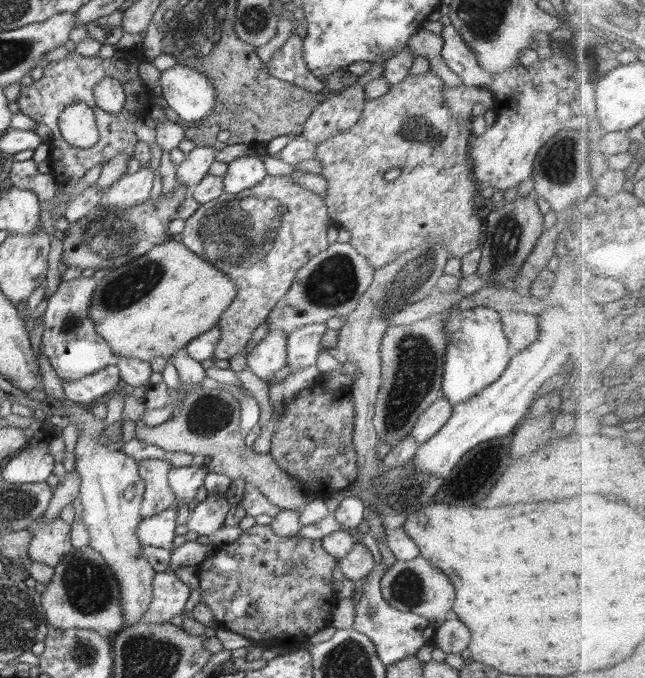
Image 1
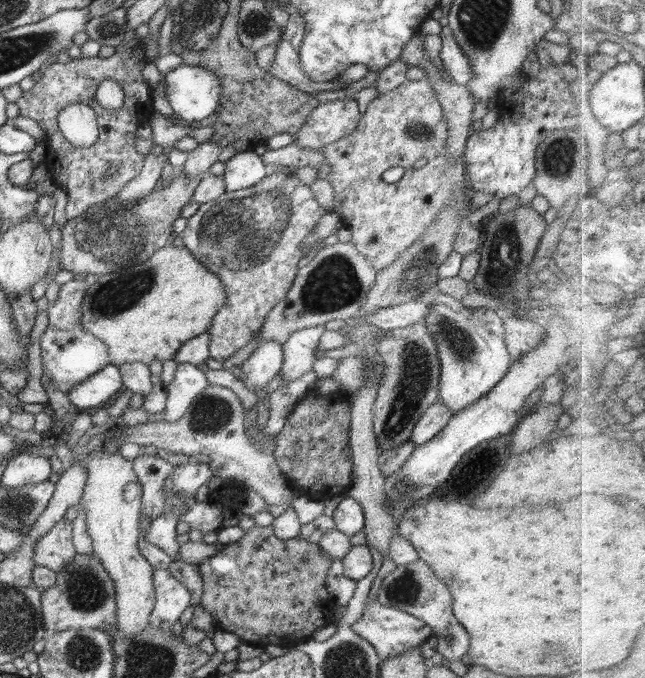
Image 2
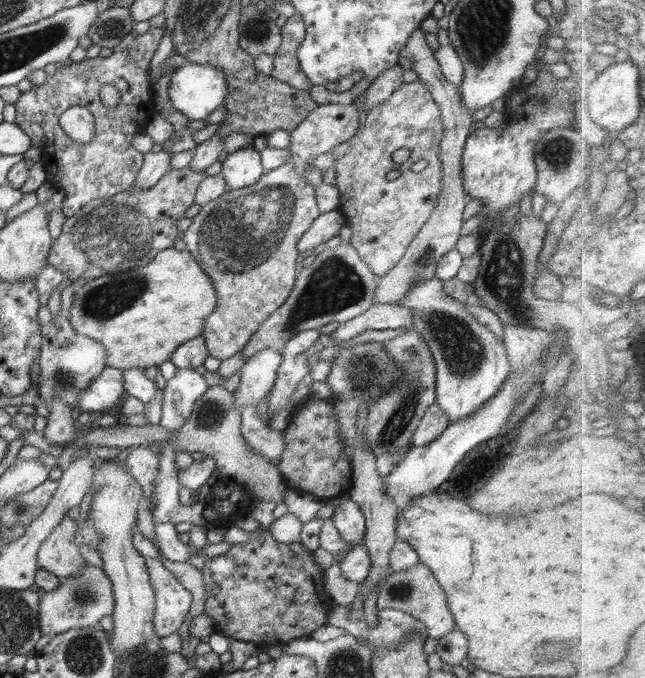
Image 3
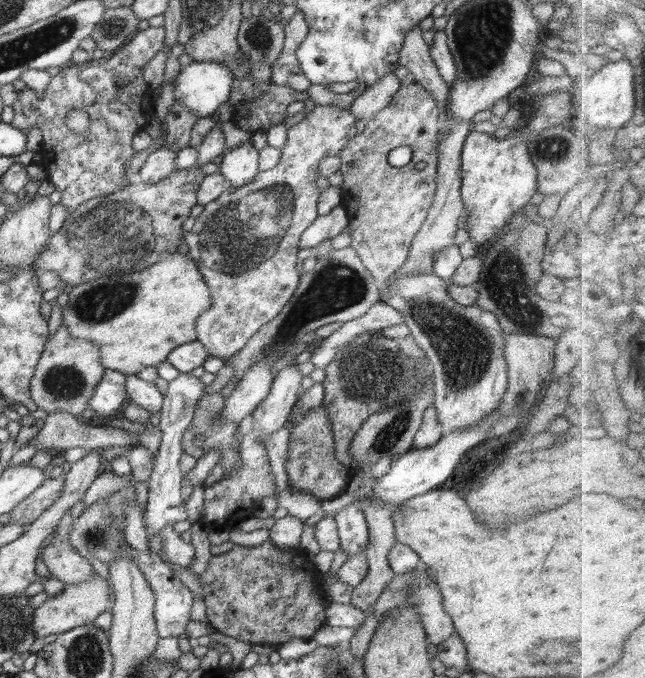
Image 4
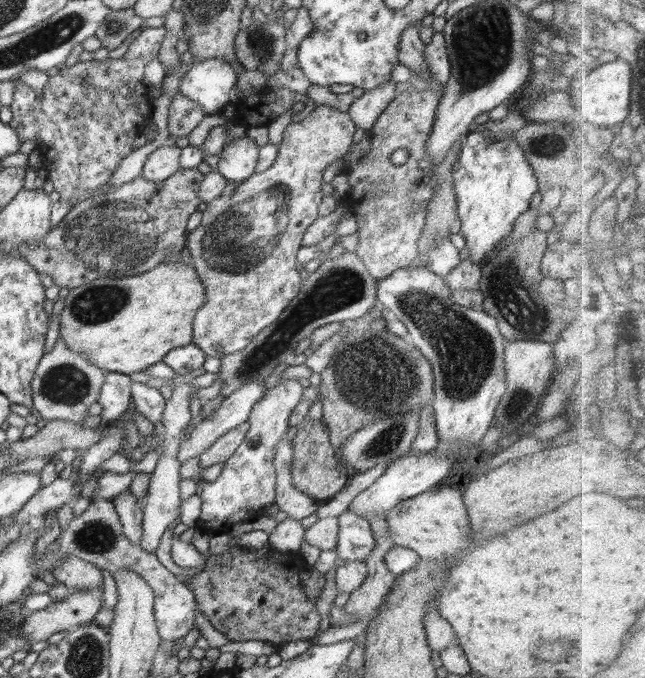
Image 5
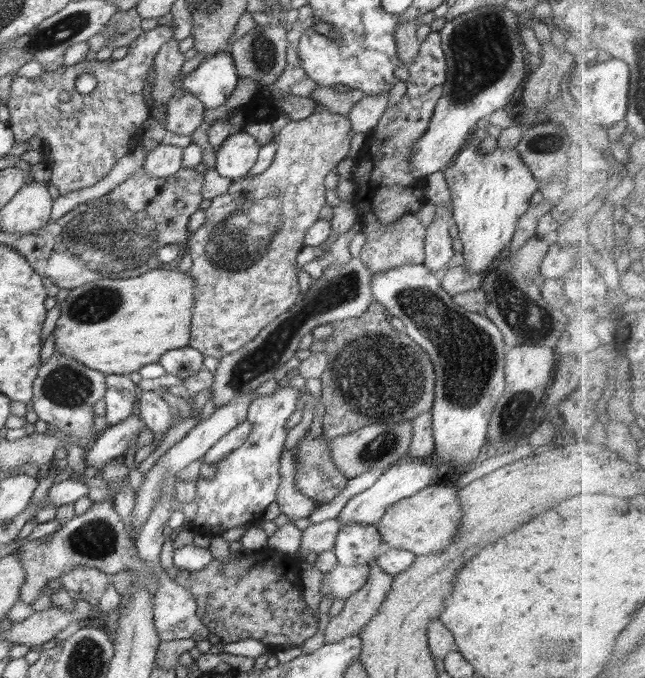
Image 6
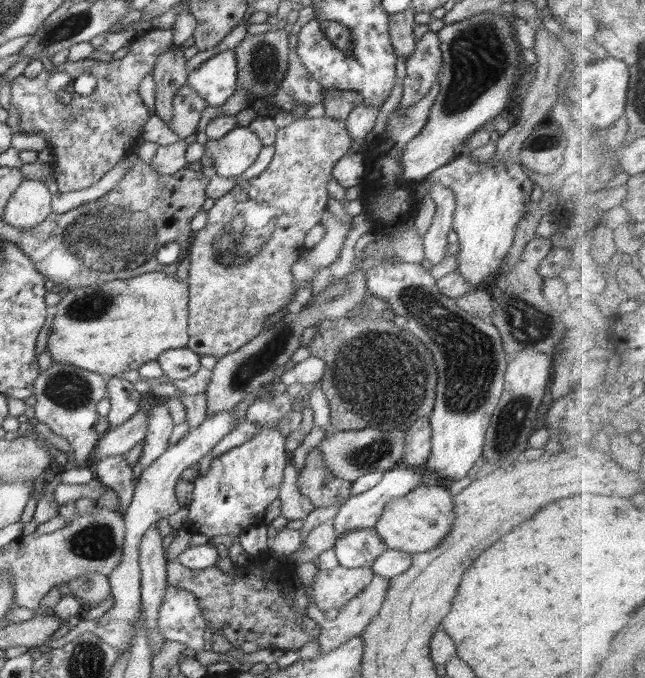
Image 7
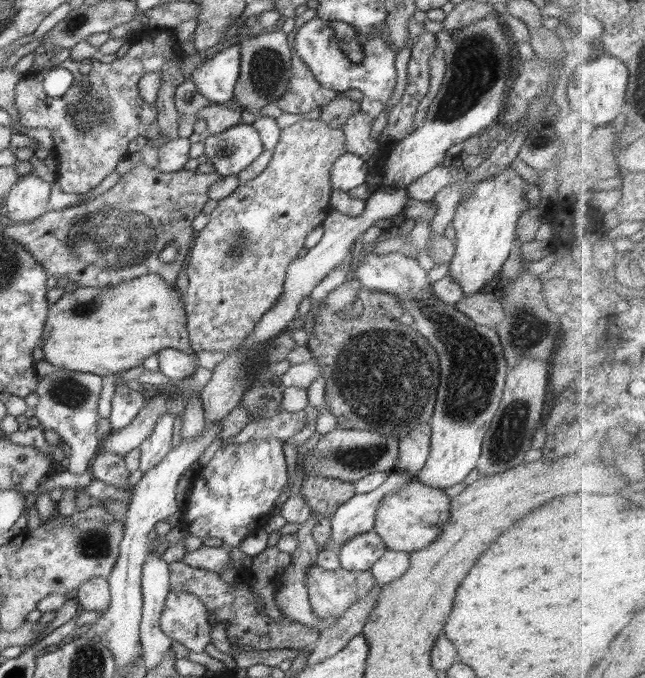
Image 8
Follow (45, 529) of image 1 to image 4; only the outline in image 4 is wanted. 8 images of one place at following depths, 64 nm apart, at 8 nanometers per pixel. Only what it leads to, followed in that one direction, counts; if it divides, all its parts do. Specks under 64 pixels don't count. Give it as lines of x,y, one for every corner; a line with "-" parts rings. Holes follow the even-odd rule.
70,509
62,515
59,525
55,528
56,537
52,543
42,549
42,562
48,567
52,577
61,580
66,584
78,584
86,582
95,574
91,562
82,558
82,555
73,549
67,536
69,535
74,517

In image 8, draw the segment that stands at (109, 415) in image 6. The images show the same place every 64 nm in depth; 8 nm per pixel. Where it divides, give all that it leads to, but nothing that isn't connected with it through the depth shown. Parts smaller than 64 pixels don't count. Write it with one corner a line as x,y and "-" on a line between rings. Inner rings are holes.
124,382
115,386
115,390
109,417
114,431
129,426
134,417
144,408
144,402
147,402
146,393
136,392
128,388

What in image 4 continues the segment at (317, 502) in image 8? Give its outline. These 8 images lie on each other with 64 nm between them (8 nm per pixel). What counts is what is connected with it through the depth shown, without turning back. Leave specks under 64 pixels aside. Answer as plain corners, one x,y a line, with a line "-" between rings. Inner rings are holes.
324,404
306,413
295,426
290,426
286,474
293,487
314,495
320,500
333,499
345,490
351,480
353,468
346,468
336,459
336,449
331,422

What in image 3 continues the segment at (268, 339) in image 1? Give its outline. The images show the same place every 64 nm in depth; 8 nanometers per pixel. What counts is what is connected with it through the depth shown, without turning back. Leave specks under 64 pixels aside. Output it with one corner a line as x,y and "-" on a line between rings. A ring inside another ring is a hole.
264,349
248,359
239,370
240,386
234,391
238,411
250,405
258,405
260,399
274,387
282,356
274,349

